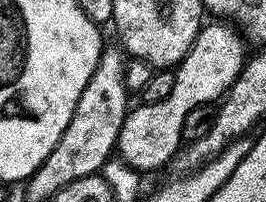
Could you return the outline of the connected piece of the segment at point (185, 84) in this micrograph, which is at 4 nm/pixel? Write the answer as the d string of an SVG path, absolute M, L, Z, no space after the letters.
M205 22L196 35L194 45L188 50L188 56L175 68L174 89L170 97L157 103L141 102L140 107L133 106L124 119L122 132L123 160L137 172L156 171L164 167L176 155L182 144L186 113L201 106L205 101L212 101L215 95L223 96L232 82L240 76L246 62L244 55L245 36L231 22Z

